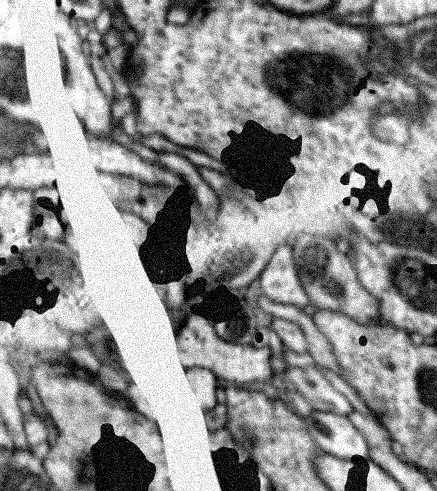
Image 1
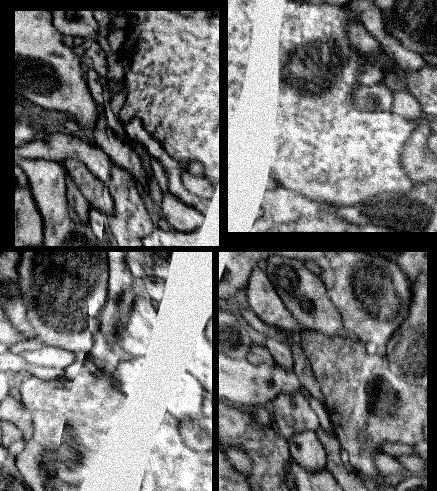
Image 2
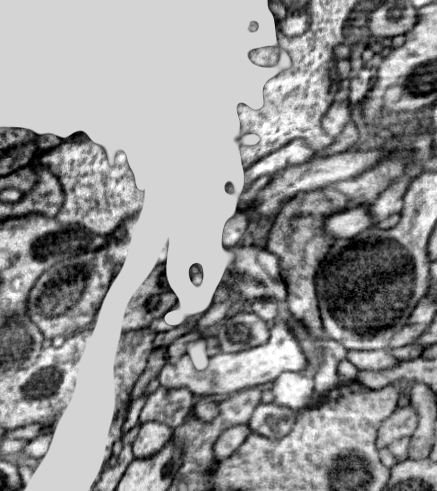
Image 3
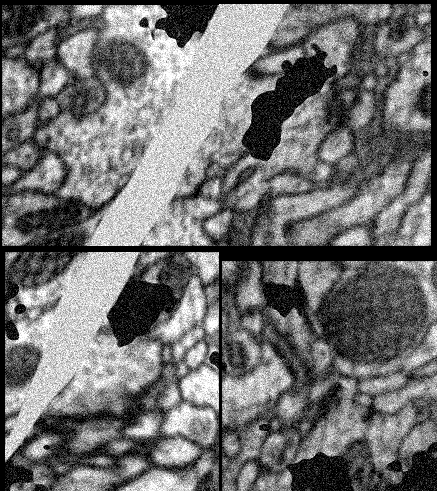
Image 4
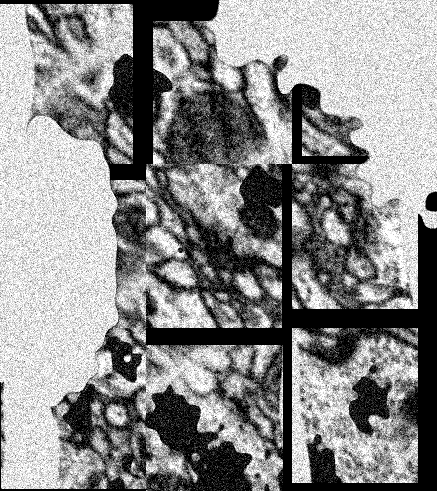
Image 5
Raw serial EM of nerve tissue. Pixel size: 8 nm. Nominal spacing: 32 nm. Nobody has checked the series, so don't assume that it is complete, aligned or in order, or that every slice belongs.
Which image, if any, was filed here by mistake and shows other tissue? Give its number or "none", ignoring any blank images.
none

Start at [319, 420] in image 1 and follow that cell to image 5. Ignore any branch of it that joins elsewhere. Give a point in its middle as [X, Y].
[183, 276]

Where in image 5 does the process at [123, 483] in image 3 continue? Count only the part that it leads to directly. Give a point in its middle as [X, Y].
[180, 316]

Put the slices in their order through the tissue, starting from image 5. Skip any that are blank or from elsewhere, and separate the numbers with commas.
5, 4, 3, 2, 1

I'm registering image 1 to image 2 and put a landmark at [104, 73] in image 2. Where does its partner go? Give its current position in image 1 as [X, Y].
[109, 91]

